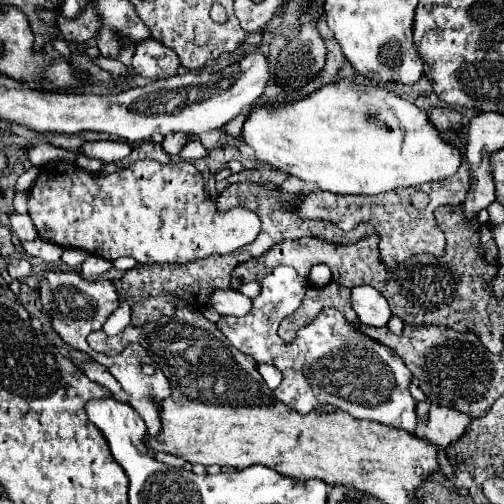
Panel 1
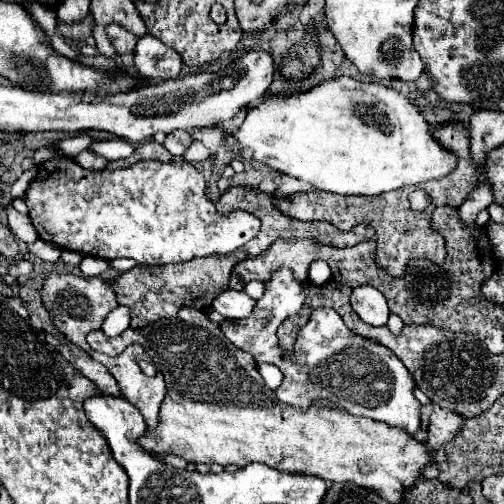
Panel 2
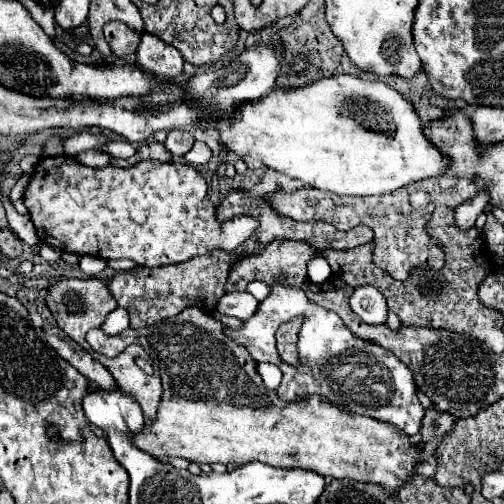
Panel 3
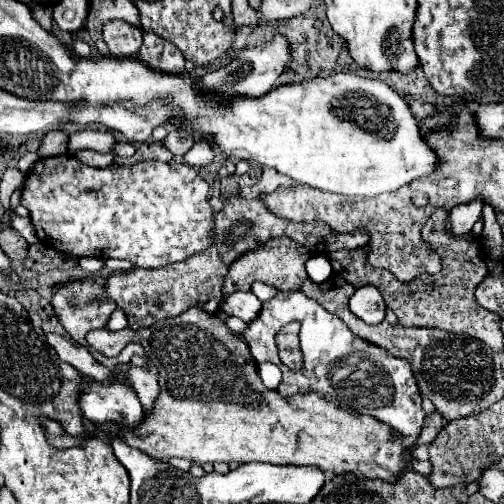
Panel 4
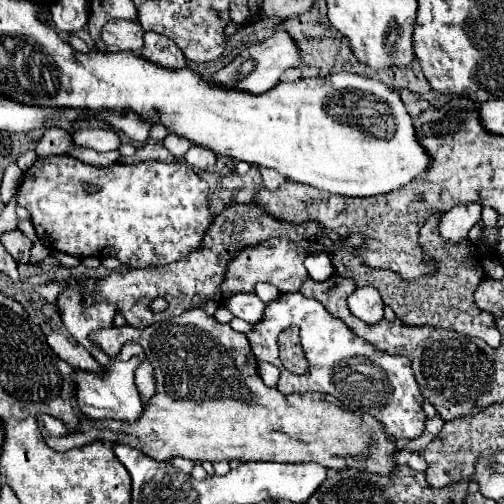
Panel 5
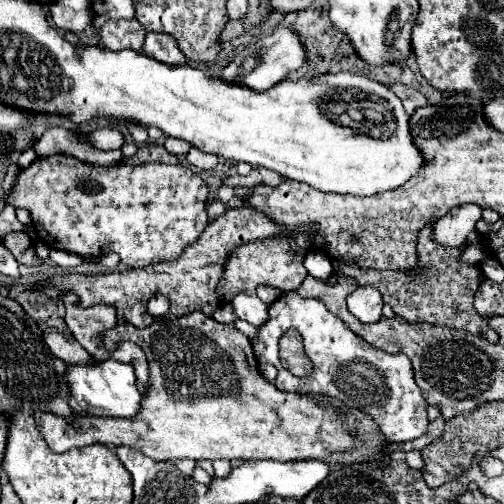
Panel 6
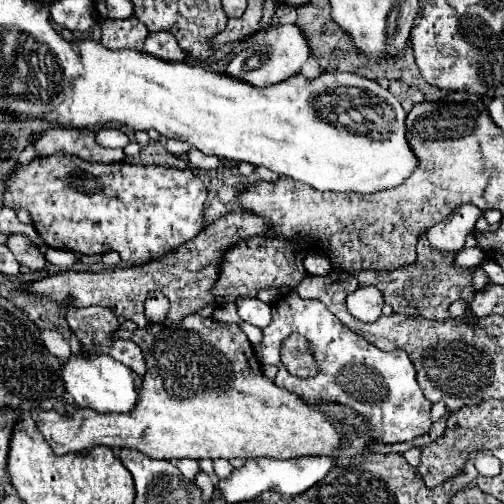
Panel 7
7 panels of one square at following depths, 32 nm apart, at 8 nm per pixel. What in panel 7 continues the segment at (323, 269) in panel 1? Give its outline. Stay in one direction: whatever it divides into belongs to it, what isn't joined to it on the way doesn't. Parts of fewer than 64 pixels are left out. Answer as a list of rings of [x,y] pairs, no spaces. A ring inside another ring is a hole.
[[[308,254],[304,260],[304,268],[312,276],[326,276],[332,272],[332,264],[328,256],[322,256],[322,254]]]

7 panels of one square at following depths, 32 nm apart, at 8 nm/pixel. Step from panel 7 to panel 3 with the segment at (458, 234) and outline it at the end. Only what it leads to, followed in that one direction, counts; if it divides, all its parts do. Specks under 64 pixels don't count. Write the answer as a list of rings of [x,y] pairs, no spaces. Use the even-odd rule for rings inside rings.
[[[480,192],[480,194],[472,196],[472,200],[464,202],[462,206],[458,206],[458,208],[454,210],[458,228],[462,228],[462,230],[472,228],[474,222],[476,222],[476,218],[478,218],[478,214],[482,214],[482,210],[484,210],[488,204],[490,204],[488,192]]]

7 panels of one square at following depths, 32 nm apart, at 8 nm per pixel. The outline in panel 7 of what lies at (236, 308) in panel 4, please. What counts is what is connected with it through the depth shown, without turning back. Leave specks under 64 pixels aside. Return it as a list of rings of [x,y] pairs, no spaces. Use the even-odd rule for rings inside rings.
[[[242,298],[234,302],[236,308],[238,308],[238,316],[244,320],[244,322],[250,322],[258,328],[266,328],[272,320],[270,316],[270,306],[264,304],[262,300],[258,298]]]

